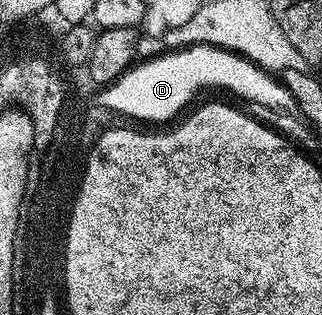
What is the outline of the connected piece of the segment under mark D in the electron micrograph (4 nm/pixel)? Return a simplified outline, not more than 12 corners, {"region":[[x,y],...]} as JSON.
{"region":[[195,45],[133,66],[97,99],[176,117],[200,89],[299,116],[283,82]]}

